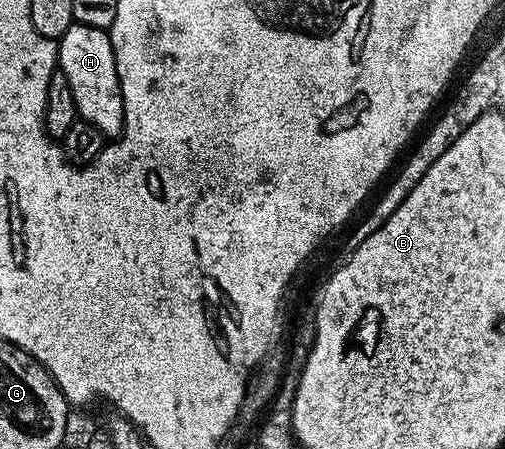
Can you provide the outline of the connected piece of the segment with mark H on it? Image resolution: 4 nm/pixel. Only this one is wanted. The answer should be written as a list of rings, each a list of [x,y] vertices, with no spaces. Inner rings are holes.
[[[74,22],[57,40],[57,67],[65,73],[79,118],[97,125],[104,137],[123,134],[125,101],[117,77],[114,42],[104,28]]]

